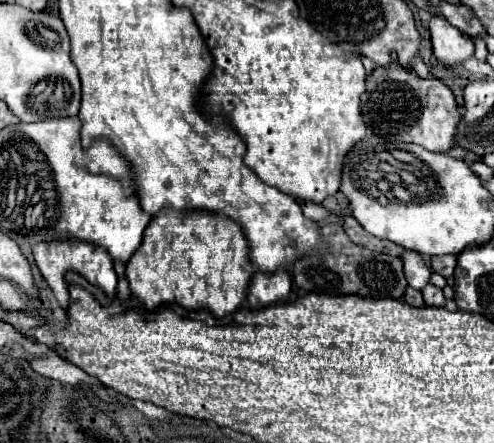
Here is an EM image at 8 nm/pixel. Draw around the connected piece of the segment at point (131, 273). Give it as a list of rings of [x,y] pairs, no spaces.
[[[170,209],[166,213],[162,211],[150,221],[144,233],[142,247],[126,263],[126,279],[130,283],[132,297],[138,299],[144,309],[152,311],[160,305],[176,303],[192,311],[208,309],[214,317],[234,315],[244,305],[252,273],[254,267],[248,261],[248,245],[242,229],[224,215],[212,215],[204,211],[194,211],[186,215],[178,215],[178,211]]]

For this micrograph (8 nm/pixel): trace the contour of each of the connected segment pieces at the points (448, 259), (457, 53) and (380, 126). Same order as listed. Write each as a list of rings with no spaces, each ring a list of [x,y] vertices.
[[[440,255],[440,257],[432,257],[432,269],[436,273],[440,273],[442,277],[452,277],[454,275],[454,267],[456,267],[456,257],[454,255]]]
[[[434,15],[430,19],[430,37],[434,55],[442,65],[460,67],[474,55],[472,37],[452,27],[442,15]]]
[[[392,61],[392,65],[388,69],[374,69],[372,75],[366,77],[366,91],[362,93],[362,117],[364,123],[368,125],[368,129],[374,135],[380,135],[392,143],[416,143],[426,147],[428,151],[438,151],[438,153],[448,153],[454,147],[454,135],[456,129],[460,125],[460,111],[458,111],[458,103],[452,95],[452,91],[438,79],[428,77],[428,79],[420,79],[414,73],[406,73],[404,67],[400,67],[398,61]]]

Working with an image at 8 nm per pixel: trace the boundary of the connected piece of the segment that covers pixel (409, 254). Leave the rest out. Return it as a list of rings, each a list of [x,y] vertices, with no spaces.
[[[404,249],[400,259],[404,263],[404,273],[406,273],[408,285],[414,287],[414,289],[422,289],[430,281],[430,269],[426,267],[424,259],[420,257],[420,253]]]

